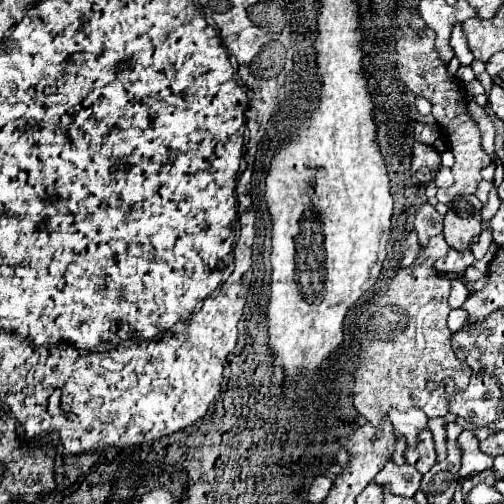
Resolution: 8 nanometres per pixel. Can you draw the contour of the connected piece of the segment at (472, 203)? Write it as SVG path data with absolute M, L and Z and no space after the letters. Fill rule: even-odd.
M482 180L475 195L454 199L454 203L448 205L448 213L444 217L444 239L452 249L468 249L474 237L480 235L480 209L492 187L493 183Z

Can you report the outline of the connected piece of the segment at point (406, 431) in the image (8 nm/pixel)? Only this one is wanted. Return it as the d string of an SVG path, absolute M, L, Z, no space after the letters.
M390 409L388 417L392 421L394 431L402 433L406 443L412 447L416 445L416 437L422 429L428 427L428 417L424 415L424 411L420 409L408 409L408 411L398 411L398 409Z

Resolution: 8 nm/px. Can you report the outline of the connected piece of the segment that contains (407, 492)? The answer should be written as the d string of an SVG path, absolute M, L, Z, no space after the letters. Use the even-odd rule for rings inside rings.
M388 461L386 467L376 477L378 485L388 485L394 495L400 497L414 497L420 489L422 473L418 473L416 467L410 467L408 463L396 465L394 461Z

